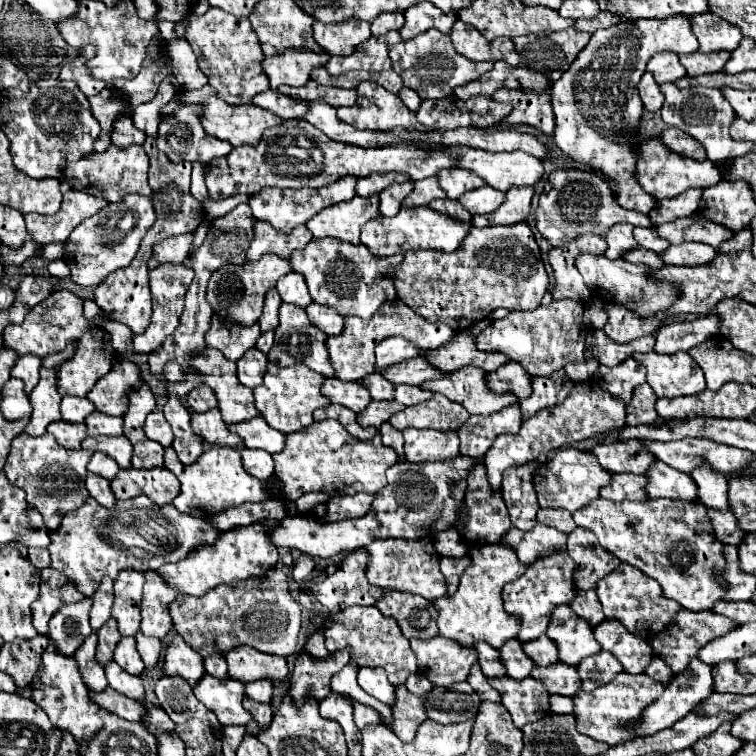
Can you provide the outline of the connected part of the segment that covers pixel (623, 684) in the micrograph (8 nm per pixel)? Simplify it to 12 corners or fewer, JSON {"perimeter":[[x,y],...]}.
{"perimeter":[[621,672],[593,692],[579,690],[577,730],[617,746],[635,740],[643,710],[665,686]]}

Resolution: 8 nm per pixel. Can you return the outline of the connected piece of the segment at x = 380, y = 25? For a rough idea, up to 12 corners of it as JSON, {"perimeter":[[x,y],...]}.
{"perimeter":[[381,14],[373,24],[373,36],[401,30],[403,14]]}

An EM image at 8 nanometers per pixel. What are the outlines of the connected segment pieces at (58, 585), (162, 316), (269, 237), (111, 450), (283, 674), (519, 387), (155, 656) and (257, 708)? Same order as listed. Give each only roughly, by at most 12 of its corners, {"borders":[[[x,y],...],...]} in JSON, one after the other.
{"borders":[[[53,568],[41,570],[33,626],[47,634],[51,616],[85,596]],[[187,266],[149,272],[153,314],[133,338],[135,354],[151,354],[179,328],[193,272]],[[255,222],[249,262],[267,252],[289,260],[293,242],[309,242],[305,230],[281,234],[269,222]],[[89,436],[83,448],[101,450],[131,466],[133,446],[125,436]],[[239,646],[225,656],[229,678],[285,682],[289,664],[277,654]],[[519,362],[491,372],[493,390],[531,394],[531,376]],[[135,636],[137,650],[145,668],[155,668],[159,662],[161,640]],[[247,702],[245,708],[251,712],[259,730],[267,730],[273,718],[269,704]]]}

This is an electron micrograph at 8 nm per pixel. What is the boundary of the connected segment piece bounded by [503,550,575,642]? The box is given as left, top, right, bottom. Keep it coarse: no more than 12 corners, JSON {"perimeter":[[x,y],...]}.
{"perimeter":[[539,558],[503,588],[521,616],[523,642],[547,632],[553,610],[573,602],[573,560]]}

